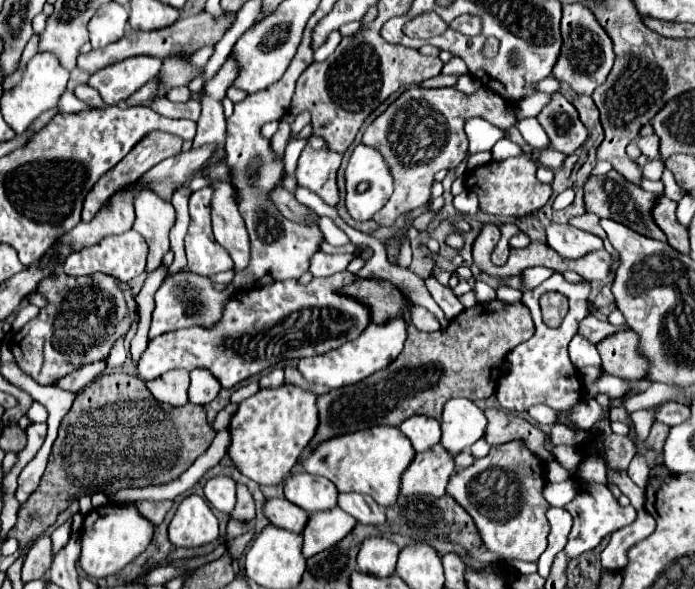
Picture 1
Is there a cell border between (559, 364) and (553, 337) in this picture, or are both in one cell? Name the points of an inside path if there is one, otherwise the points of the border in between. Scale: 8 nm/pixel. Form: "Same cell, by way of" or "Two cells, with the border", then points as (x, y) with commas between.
Same cell, by way of (555, 364)

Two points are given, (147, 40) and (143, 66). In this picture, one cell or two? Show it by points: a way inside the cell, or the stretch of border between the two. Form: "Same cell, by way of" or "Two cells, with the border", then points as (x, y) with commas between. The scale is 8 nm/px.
Two cells, with the border (90, 75), (108, 65), (128, 59), (128, 57), (147, 55), (158, 57), (158, 59), (162, 60)

